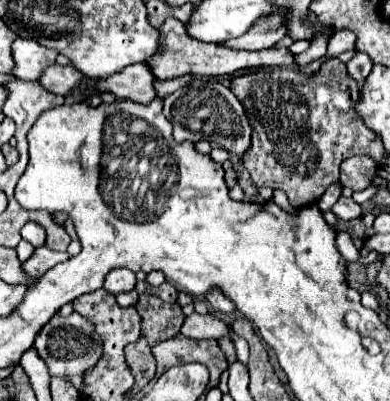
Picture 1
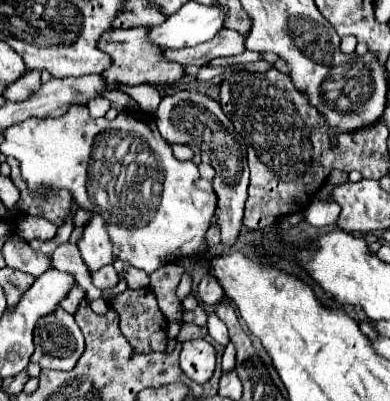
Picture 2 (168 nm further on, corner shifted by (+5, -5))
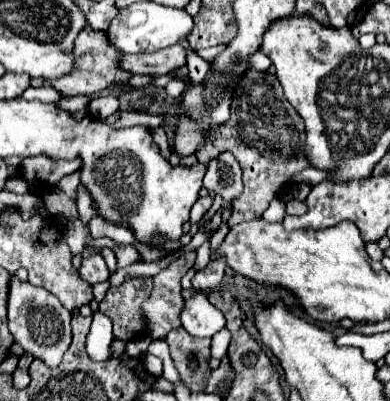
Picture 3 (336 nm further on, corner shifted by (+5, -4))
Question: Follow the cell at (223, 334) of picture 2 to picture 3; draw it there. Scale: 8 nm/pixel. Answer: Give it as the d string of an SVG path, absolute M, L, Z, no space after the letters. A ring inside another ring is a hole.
M196 293L192 299L186 299L182 327L194 337L212 337L224 327L224 315L210 305L204 293Z

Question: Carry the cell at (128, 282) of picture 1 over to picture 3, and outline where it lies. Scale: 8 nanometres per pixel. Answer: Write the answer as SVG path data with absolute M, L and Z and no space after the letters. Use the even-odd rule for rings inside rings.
M102 255L84 257L84 259L82 259L82 265L80 265L78 271L80 271L82 279L88 281L90 285L96 285L96 283L102 283L102 281L108 281L108 277L110 277L108 265L106 265L106 261L102 259Z

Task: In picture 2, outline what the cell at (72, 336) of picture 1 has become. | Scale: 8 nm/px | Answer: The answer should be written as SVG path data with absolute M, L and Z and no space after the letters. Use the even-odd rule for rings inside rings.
M60 306L40 318L34 330L32 362L40 368L72 370L84 352L84 336L72 314Z

